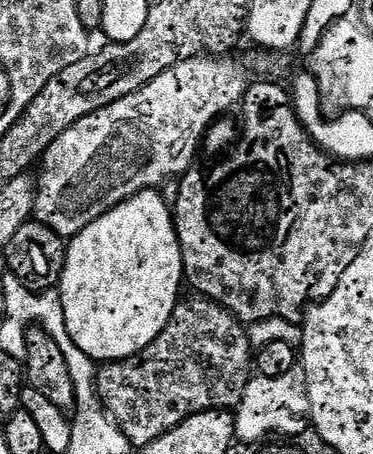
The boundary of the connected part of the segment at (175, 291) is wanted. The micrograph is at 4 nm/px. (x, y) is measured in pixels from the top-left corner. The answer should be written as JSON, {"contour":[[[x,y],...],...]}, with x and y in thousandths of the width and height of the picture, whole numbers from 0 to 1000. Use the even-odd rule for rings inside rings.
{"contour":[[[391,414],[330,441],[311,458],[228,498],[228,507],[188,522],[180,537],[174,586],[153,628],[172,674],[174,718],[182,742],[249,795],[332,793],[389,771],[389,762],[410,756],[442,727],[485,659],[480,632],[496,626],[491,553],[461,452],[432,425]]]}

